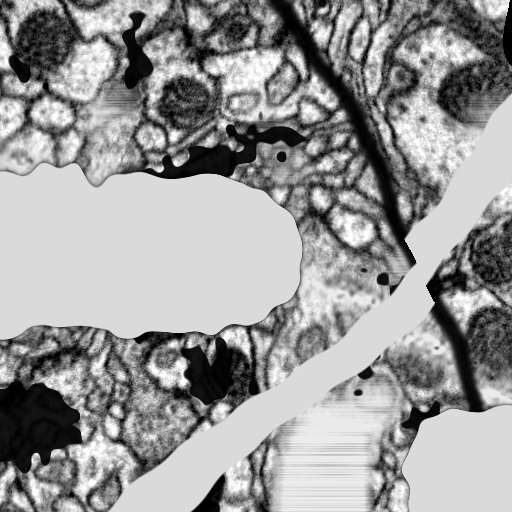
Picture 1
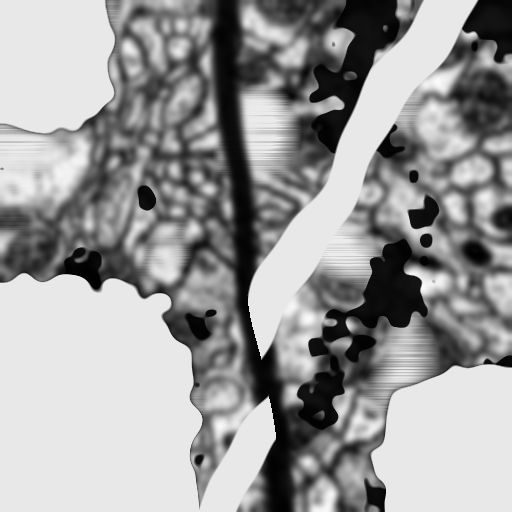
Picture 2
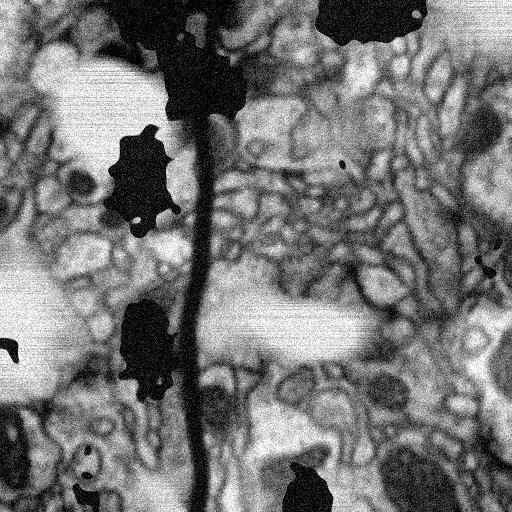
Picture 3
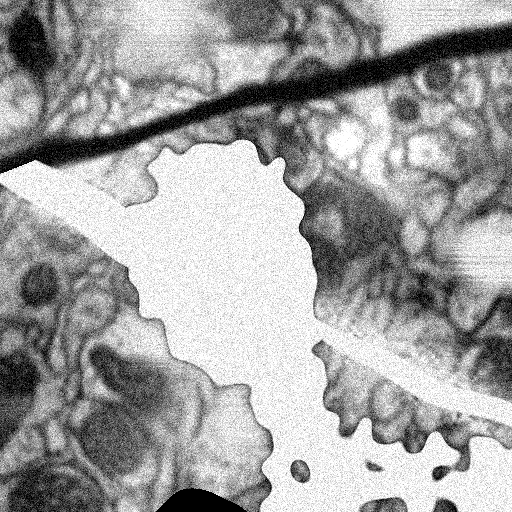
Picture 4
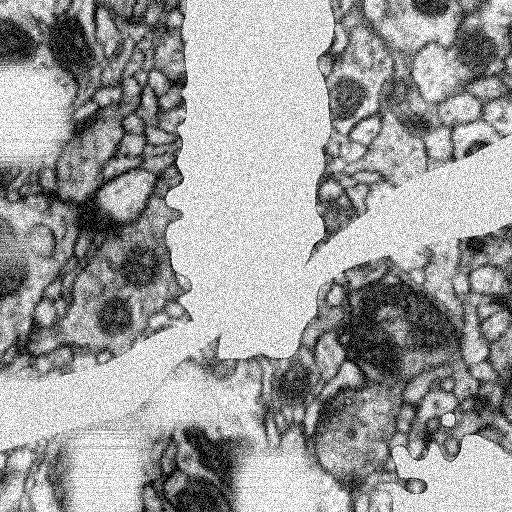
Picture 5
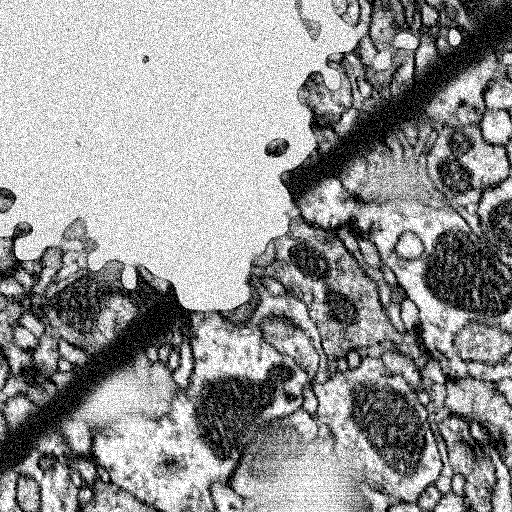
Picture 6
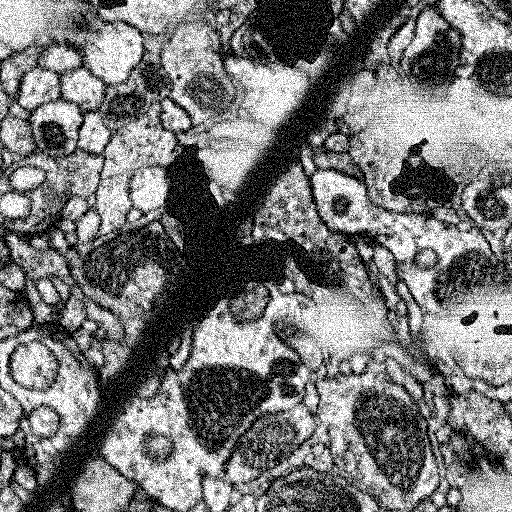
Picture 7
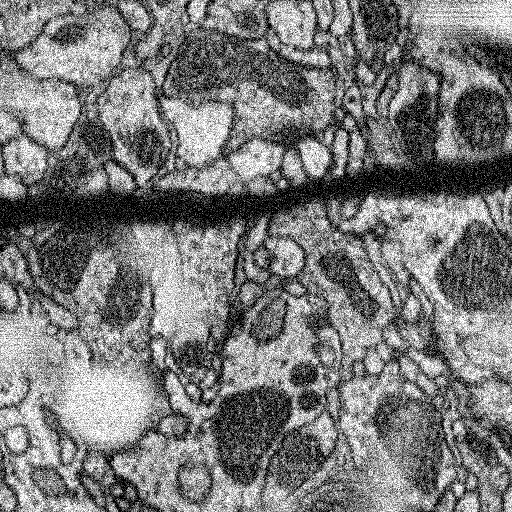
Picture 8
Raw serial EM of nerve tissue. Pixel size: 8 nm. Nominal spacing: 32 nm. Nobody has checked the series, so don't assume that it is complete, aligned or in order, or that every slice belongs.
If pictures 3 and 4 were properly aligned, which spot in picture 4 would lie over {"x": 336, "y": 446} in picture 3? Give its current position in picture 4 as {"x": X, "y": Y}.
{"x": 84, "y": 351}

